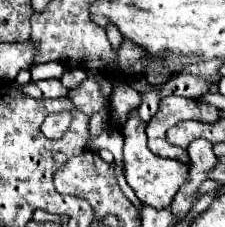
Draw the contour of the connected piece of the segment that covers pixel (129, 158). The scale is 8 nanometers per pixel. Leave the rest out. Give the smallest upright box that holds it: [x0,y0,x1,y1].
[122,111,190,207]

